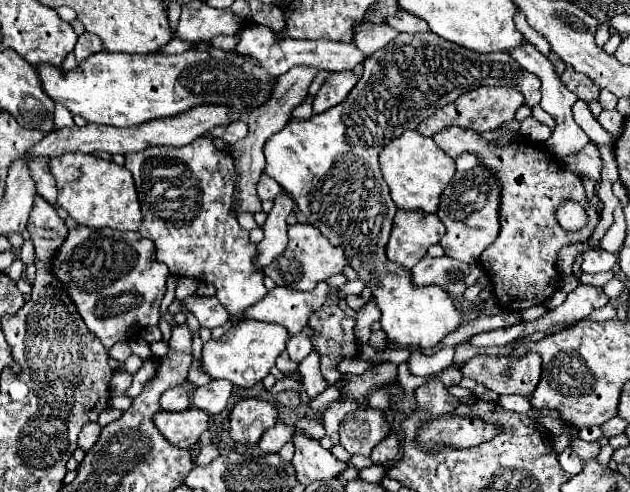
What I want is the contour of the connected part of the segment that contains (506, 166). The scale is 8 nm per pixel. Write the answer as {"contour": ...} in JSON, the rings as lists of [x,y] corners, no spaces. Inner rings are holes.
{"contour":[[[446,127],[432,137],[450,157],[462,153],[476,155],[482,169],[490,171],[500,185],[500,235],[480,255],[480,269],[490,277],[494,285],[494,299],[502,311],[522,311],[544,303],[560,287],[558,253],[566,245],[578,245],[590,239],[598,225],[598,211],[586,197],[586,189],[572,171],[568,171],[550,151],[546,143],[534,143],[528,139],[514,139],[506,145],[496,145],[484,139],[474,129]],[[564,199],[576,199],[586,207],[588,225],[582,231],[568,233],[554,219],[558,203]]]}

